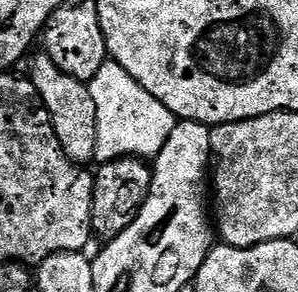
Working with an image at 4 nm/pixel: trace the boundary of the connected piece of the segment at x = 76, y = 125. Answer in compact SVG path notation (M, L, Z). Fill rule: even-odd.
M36 54L31 56L33 59L30 78L34 89L38 89L38 97L42 97L46 105L46 113L50 113L50 121L54 125L54 133L64 150L64 156L72 163L88 165L88 162L96 159L98 133L98 109L94 109L94 97L88 84L70 77L70 73L62 73L62 69L58 69L58 65L54 65L48 55Z

